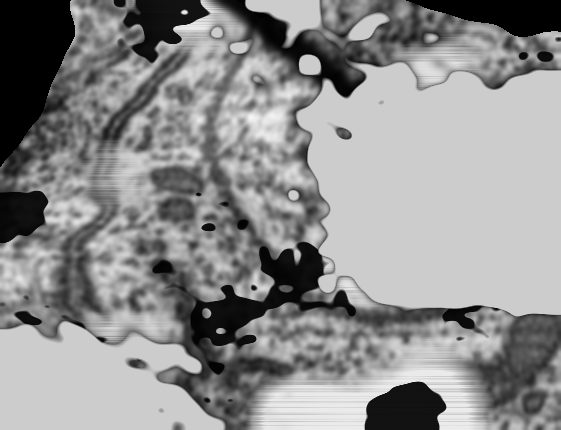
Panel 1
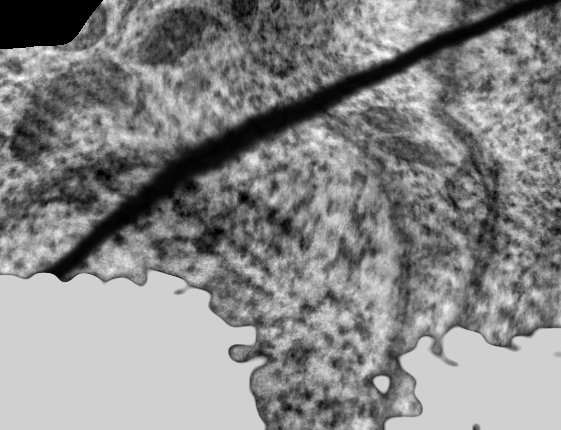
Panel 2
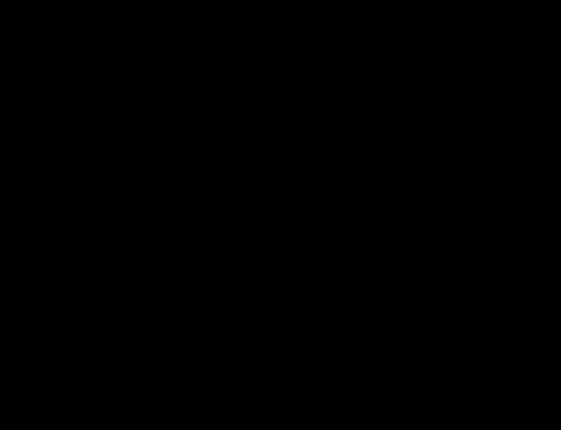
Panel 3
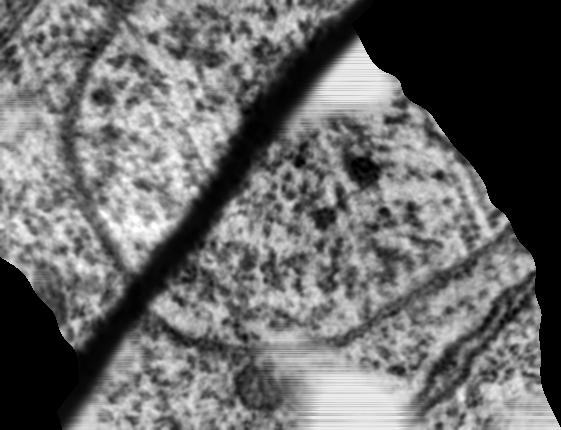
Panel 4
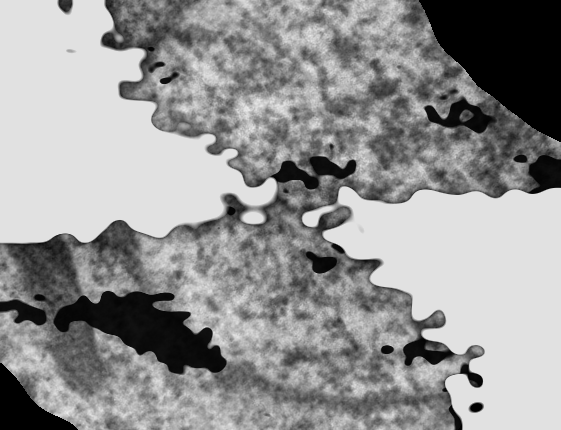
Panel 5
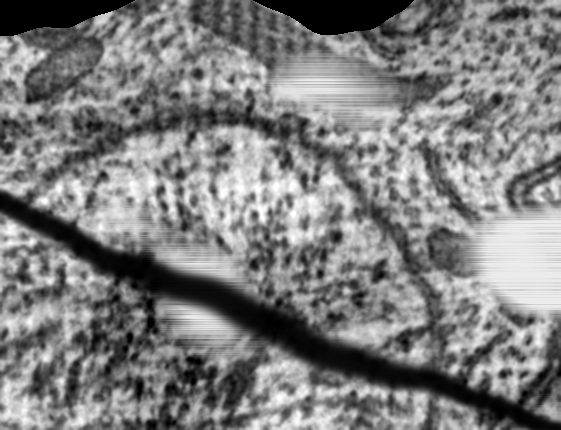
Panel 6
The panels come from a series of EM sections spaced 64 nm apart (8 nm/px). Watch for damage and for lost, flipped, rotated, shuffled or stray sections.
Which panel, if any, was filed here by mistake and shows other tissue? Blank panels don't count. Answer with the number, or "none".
none

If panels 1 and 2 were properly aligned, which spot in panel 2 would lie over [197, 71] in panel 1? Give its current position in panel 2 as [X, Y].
[439, 282]

